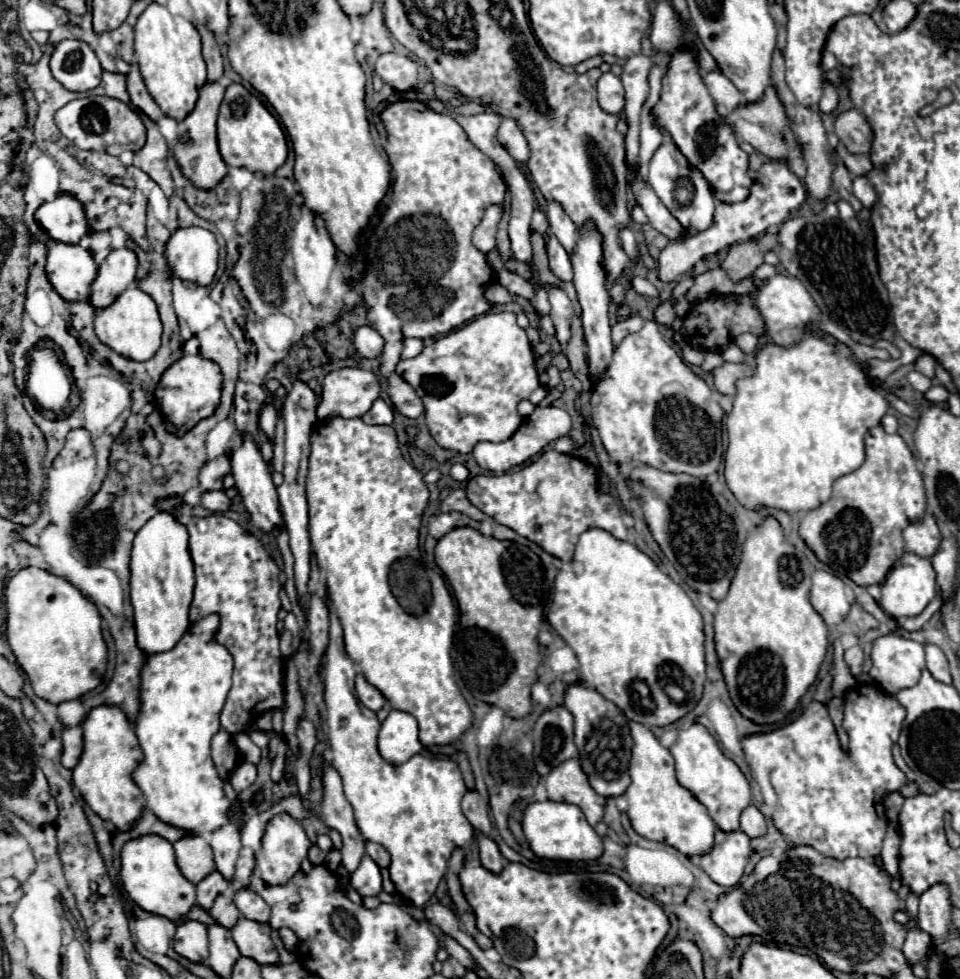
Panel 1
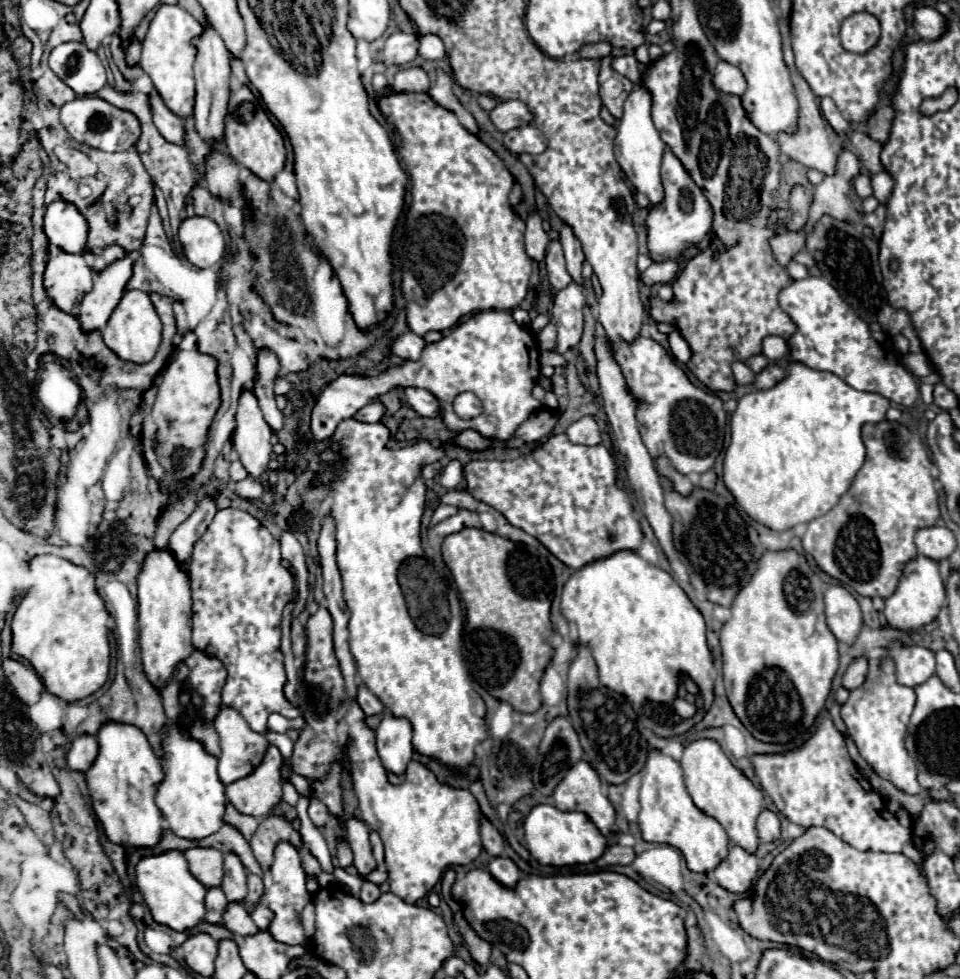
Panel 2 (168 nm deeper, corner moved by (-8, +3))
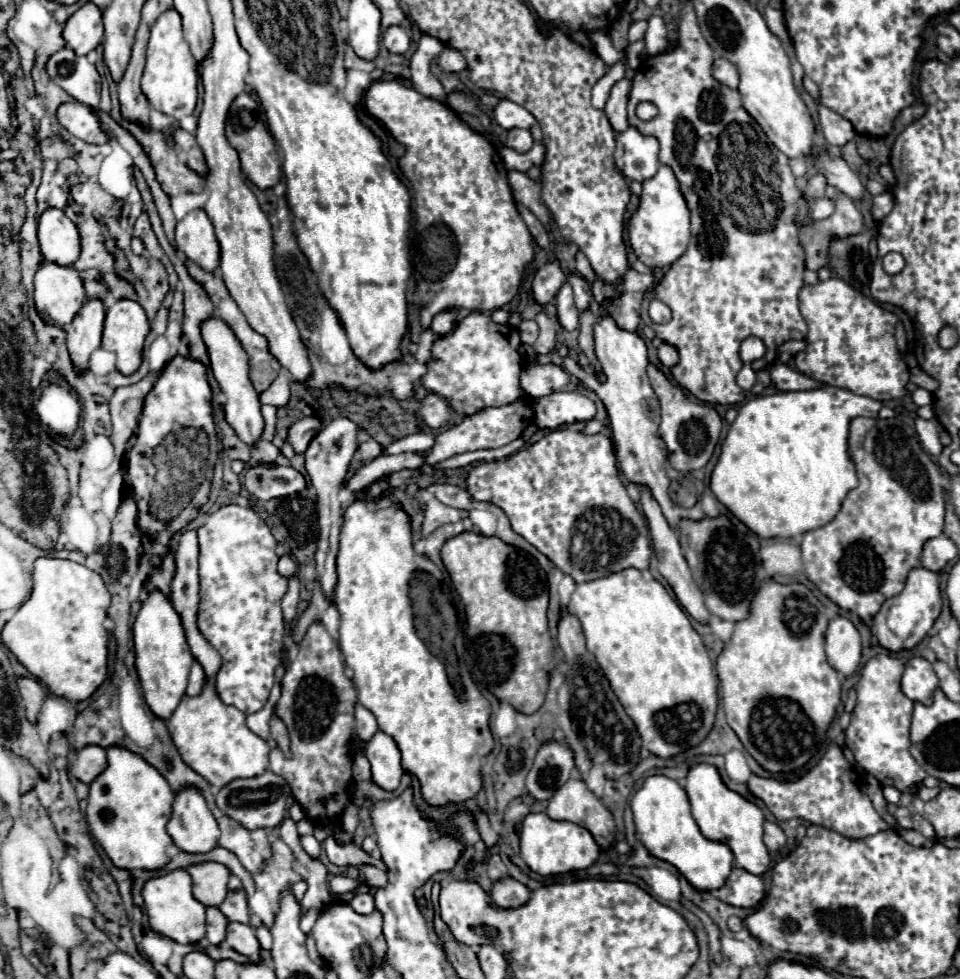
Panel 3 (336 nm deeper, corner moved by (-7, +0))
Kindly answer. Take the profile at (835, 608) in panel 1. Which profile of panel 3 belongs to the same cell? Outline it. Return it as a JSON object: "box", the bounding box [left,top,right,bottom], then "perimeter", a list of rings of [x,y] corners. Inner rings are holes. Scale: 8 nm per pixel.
{"box":[826,615,860,675],"perimeter":[[[842,615],[830,619],[826,629],[826,655],[830,665],[842,675],[852,675],[860,667],[860,633],[850,619]]]}

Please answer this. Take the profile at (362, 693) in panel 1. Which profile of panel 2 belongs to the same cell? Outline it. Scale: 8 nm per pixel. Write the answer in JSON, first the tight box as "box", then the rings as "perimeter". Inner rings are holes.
{"box":[357,688,385,716],"perimeter":[[[361,688],[357,694],[357,704],[361,706],[361,710],[365,712],[365,716],[373,716],[373,714],[381,714],[385,708],[379,702],[377,696],[373,696],[367,688]]]}

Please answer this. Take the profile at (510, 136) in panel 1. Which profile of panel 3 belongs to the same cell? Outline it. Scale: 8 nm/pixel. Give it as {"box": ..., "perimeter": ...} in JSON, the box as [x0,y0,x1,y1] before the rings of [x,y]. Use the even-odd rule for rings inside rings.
{"box":[506,129,534,153],"perimeter":[[[510,129],[508,135],[506,135],[506,147],[518,151],[518,153],[526,153],[532,149],[534,145],[534,139],[532,139],[532,133],[530,131],[524,131],[524,129]]]}

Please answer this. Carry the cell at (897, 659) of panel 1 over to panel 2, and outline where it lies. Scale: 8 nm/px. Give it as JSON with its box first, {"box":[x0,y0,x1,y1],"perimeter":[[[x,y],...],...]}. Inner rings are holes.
{"box":[893,646,935,688],"perimeter":[[[901,646],[893,656],[897,682],[915,688],[935,674],[935,654],[923,646]]]}

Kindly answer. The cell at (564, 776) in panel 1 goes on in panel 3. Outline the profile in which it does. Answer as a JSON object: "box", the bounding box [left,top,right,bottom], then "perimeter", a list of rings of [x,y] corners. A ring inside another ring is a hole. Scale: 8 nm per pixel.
{"box":[546,779,614,847],"perimeter":[[[568,779],[548,801],[546,813],[558,821],[574,821],[586,827],[600,847],[614,843],[614,817],[582,779]]]}

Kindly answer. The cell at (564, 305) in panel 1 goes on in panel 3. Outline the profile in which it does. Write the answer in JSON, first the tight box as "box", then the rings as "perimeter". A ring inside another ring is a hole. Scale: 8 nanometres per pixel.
{"box":[556,283,580,331],"perimeter":[[[564,283],[556,295],[556,315],[558,315],[558,323],[562,329],[576,331],[580,327],[580,311],[574,303],[572,287],[568,283]]]}

